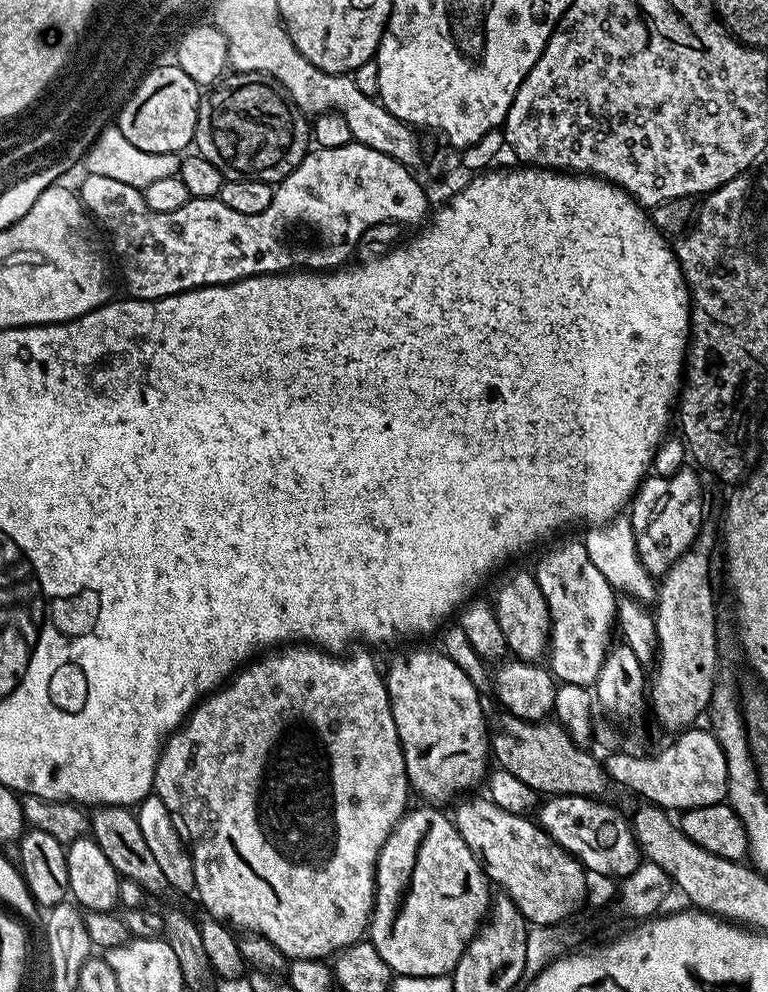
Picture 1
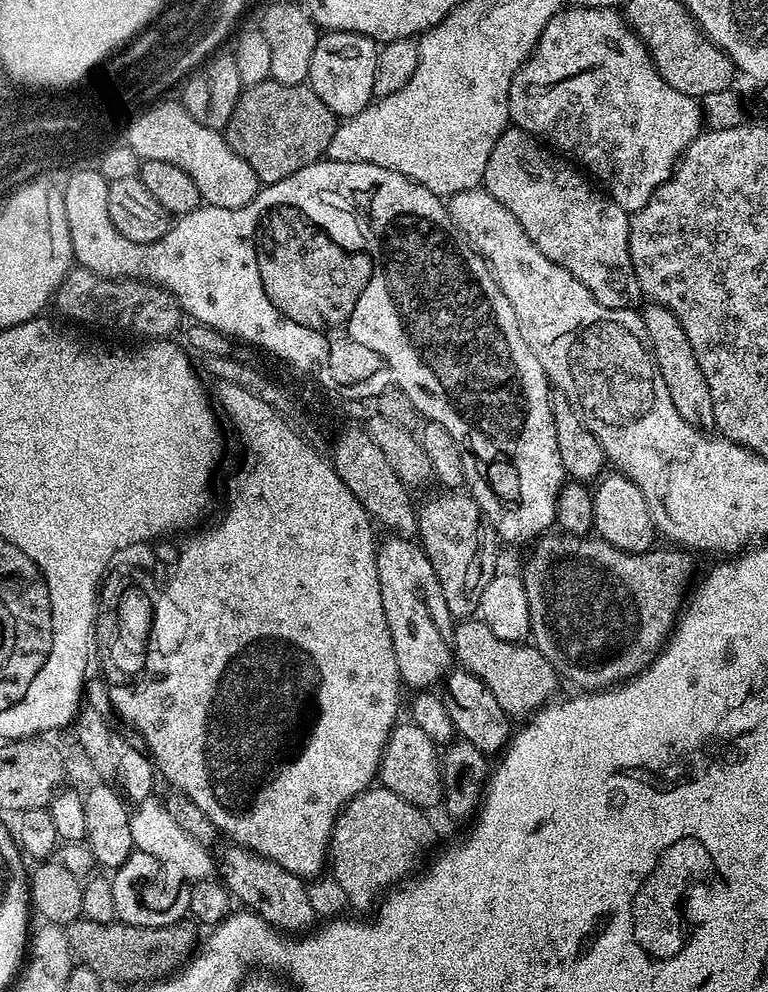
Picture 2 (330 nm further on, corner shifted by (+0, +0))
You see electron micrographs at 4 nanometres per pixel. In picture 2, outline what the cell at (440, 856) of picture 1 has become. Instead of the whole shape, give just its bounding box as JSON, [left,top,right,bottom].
[330,786,432,909]

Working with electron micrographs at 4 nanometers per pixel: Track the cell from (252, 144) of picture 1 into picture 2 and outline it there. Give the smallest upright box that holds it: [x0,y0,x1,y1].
[222,79,338,186]

